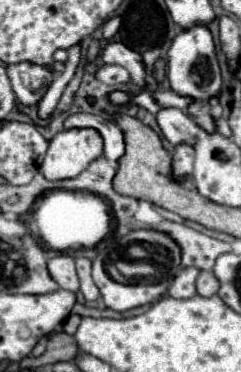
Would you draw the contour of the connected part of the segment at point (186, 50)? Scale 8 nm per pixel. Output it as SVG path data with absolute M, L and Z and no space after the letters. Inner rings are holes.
M196 26L190 30L182 30L170 50L168 50L168 80L170 86L176 94L180 96L190 96L194 102L188 104L188 108L204 108L198 110L196 118L200 126L214 126L214 116L210 114L210 98L220 96L222 92L222 74L220 74L220 66L214 54L214 40L212 34L208 32L208 28L204 26Z

